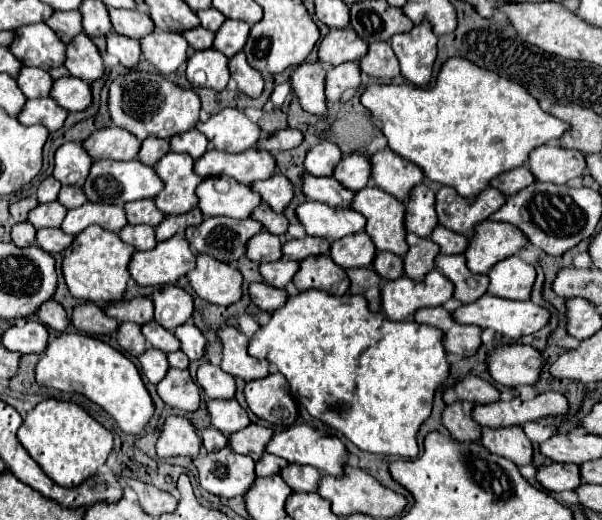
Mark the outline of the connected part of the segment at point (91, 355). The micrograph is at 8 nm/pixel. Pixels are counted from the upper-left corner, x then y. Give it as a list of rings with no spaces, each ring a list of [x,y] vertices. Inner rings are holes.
[[[64,333],[56,337],[40,355],[36,365],[36,383],[56,391],[86,395],[90,401],[108,411],[118,427],[128,435],[140,435],[154,415],[152,397],[144,387],[136,365],[108,343],[90,335]]]

